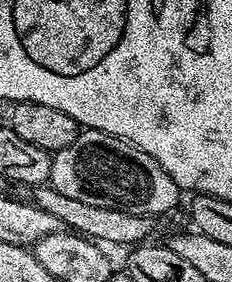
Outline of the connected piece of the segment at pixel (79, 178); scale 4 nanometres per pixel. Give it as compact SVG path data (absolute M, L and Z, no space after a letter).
M82 128L71 147L53 154L48 184L70 199L80 199L95 207L143 213L154 219L160 218L160 213L171 212L179 196L175 179L147 151L139 151L139 147L98 129Z

